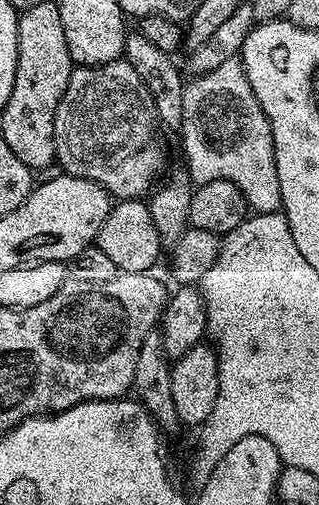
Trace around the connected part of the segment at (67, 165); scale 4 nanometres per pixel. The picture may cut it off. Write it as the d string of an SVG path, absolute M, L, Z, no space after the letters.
M118 60L116 62L108 62L102 66L77 66L73 69L71 76L67 80L67 88L63 92L63 100L59 100L59 108L55 112L56 161L59 163L59 166L61 162L60 169L64 171L64 173L75 176L76 178L82 178L83 180L91 180L95 184L99 184L114 199L141 200L150 193L151 187L154 185L153 177L156 176L157 169L160 168L161 161L165 158L165 146L161 143L161 138L157 135L157 130L159 131L159 123L157 113L155 112L153 97L147 92L143 80L139 80L139 72L135 72L135 68L131 68L129 62Z

